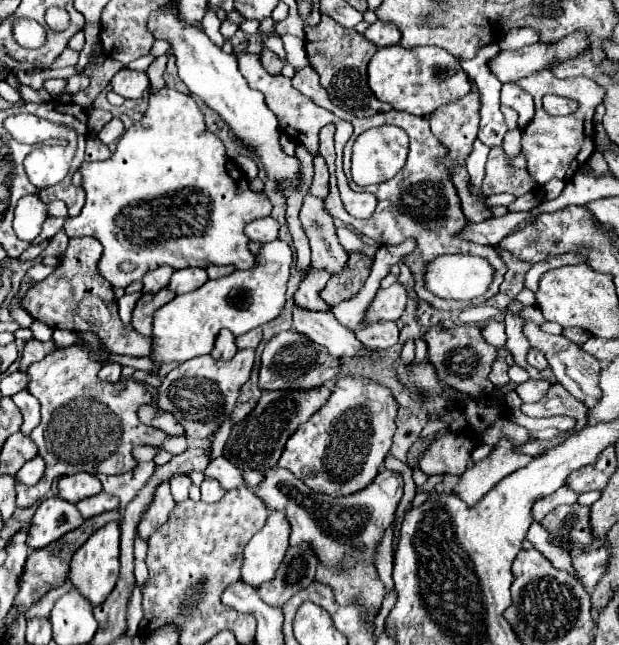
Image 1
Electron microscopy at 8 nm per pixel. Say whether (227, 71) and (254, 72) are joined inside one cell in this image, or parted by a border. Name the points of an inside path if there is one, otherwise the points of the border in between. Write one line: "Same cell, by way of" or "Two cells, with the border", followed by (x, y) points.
Two cells, with the border (236, 56), (241, 74), (253, 90), (258, 90), (264, 94), (265, 104), (267, 104), (269, 110), (273, 111), (273, 114), (276, 114), (278, 122)

